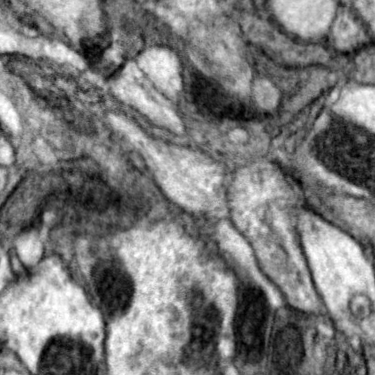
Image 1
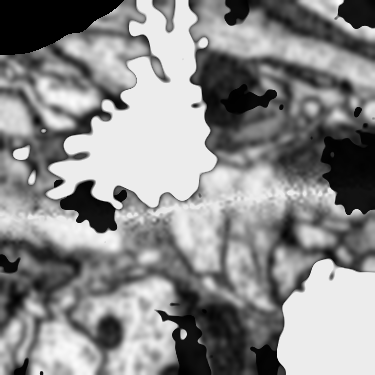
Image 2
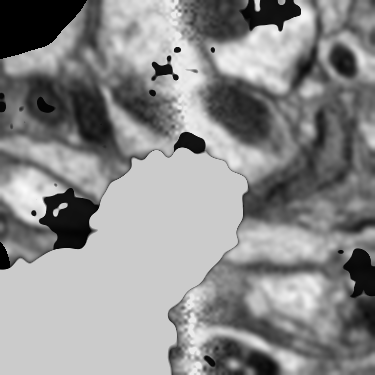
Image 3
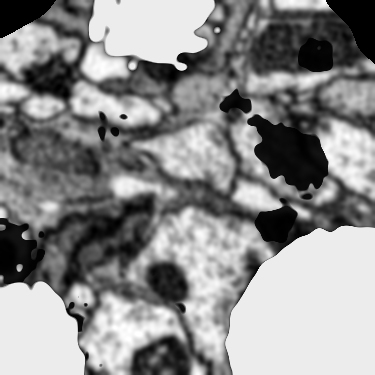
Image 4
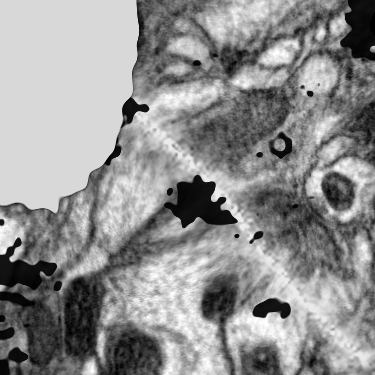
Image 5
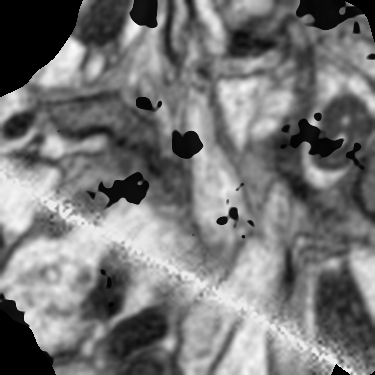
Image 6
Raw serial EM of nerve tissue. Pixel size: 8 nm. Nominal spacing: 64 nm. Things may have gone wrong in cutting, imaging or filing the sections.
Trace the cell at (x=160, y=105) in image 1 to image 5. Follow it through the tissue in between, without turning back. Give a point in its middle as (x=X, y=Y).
(x=173, y=100)

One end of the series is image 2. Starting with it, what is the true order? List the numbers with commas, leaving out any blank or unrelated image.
2, 5, 4, 1, 6, 3

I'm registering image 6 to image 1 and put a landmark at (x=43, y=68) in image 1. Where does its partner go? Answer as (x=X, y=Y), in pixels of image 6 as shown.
(x=191, y=21)

